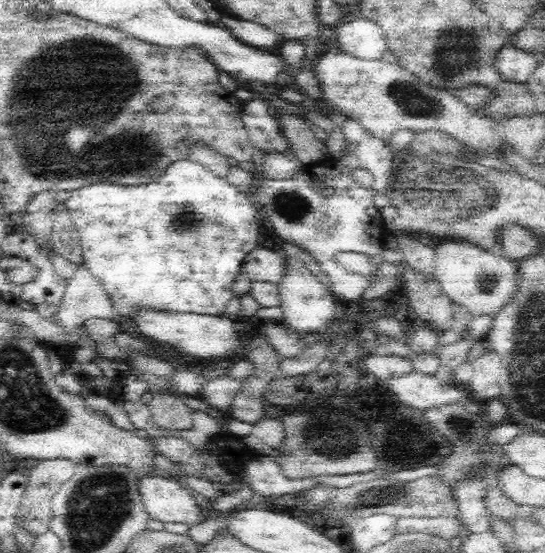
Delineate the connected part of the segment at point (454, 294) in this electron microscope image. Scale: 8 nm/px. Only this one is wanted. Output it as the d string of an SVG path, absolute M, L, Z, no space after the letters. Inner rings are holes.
M451 238L443 239L442 242L436 240L434 249L434 276L439 281L441 291L452 303L465 307L471 313L471 318L479 315L495 316L515 296L519 273L516 262L509 257Z

